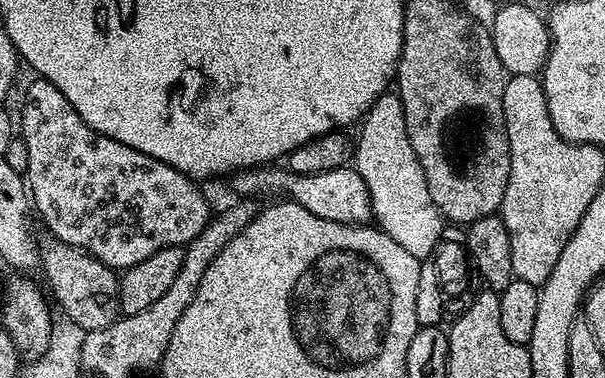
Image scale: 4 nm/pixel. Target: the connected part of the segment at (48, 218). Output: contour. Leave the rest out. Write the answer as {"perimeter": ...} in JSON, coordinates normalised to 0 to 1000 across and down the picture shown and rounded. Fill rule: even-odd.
{"perimeter":[[[66,204],[56,214],[45,228],[45,251],[38,259],[38,323],[35,312],[35,362],[48,392],[41,489],[56,553],[61,566],[64,553],[76,606],[91,630],[144,664],[185,714],[202,720],[246,688],[246,677],[266,667],[266,656],[307,653],[329,622],[352,574],[352,553],[329,505],[327,479],[253,413],[240,413],[240,402],[226,402],[160,352],[127,307],[127,286],[121,286],[88,222]]]}

